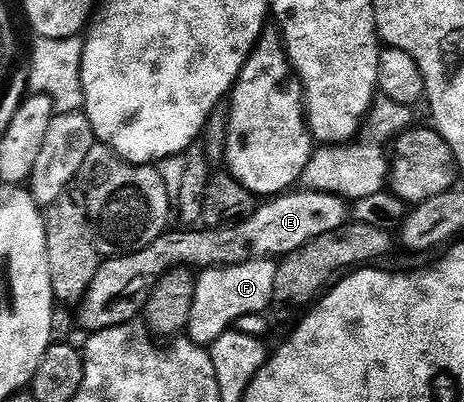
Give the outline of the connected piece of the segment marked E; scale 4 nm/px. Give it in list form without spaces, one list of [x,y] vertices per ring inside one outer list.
[[[291,189],[263,202],[252,217],[233,225],[213,229],[168,229],[152,245],[130,255],[115,254],[107,261],[99,262],[96,277],[88,287],[88,293],[77,304],[77,326],[86,332],[112,329],[116,325],[135,322],[145,312],[148,297],[156,285],[176,267],[205,269],[207,267],[231,267],[257,259],[281,260],[296,249],[346,226],[352,211],[347,200],[332,193],[320,193],[305,189]]]

